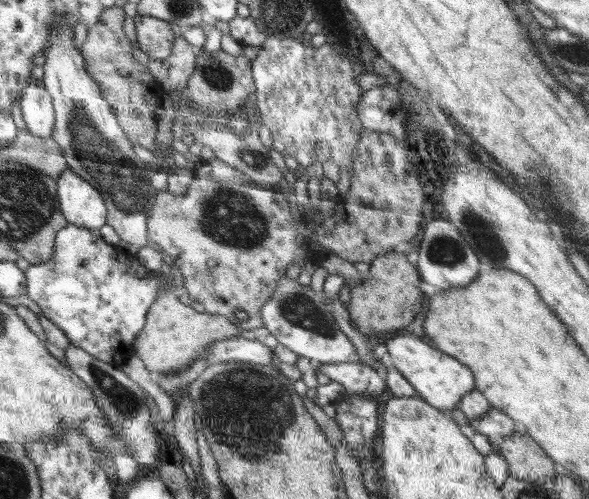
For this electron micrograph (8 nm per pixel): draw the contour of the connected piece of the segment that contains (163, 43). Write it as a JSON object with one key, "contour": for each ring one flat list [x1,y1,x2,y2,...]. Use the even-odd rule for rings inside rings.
{"contour":[[139,16,134,18,136,37,141,51,150,59,162,60,170,55,174,34,170,23,158,18]]}

